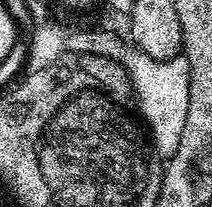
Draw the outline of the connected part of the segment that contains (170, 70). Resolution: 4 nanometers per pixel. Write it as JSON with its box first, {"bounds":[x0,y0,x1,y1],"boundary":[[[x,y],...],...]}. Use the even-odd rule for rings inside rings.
{"bounds":[123,51,189,159],"boundary":[[[140,51],[132,52],[123,57],[123,64],[133,84],[137,108],[154,150],[162,158],[168,159],[179,147],[179,139],[183,135],[183,119],[187,119],[189,64],[184,55],[175,56],[170,61],[160,61]]]}

